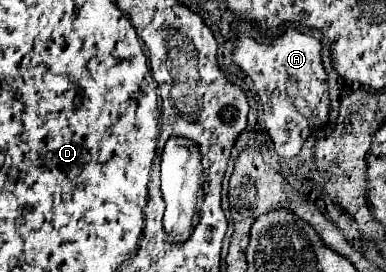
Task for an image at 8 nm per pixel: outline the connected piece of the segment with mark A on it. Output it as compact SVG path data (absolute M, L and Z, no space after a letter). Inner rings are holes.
M287 29L283 37L275 39L273 43L255 43L251 37L241 37L239 45L235 47L233 53L233 63L241 67L245 75L249 75L255 83L255 91L261 97L263 103L263 121L269 137L275 143L275 151L291 159L299 153L301 145L305 143L307 135L311 133L313 127L319 127L327 119L327 107L329 107L329 93L327 93L327 75L321 65L321 43L305 35L297 29ZM294 96L302 97L307 101L307 107L311 111L311 119L304 117L295 110Z

